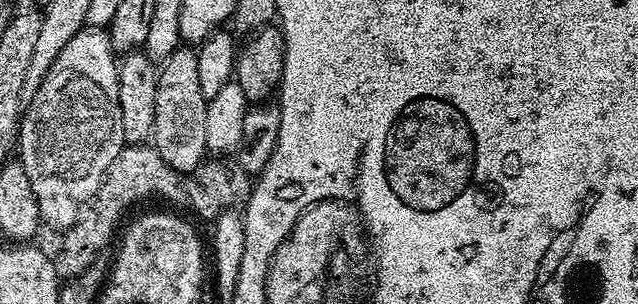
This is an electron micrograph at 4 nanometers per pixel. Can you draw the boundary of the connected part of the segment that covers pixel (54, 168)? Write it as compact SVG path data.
M84 28L52 58L47 71L39 79L35 95L26 103L25 113L19 119L17 158L33 185L40 221L46 227L49 225L60 230L71 227L79 218L83 202L90 201L96 194L113 161L126 145L124 129L121 128L116 51L111 49L111 39L106 29Z

